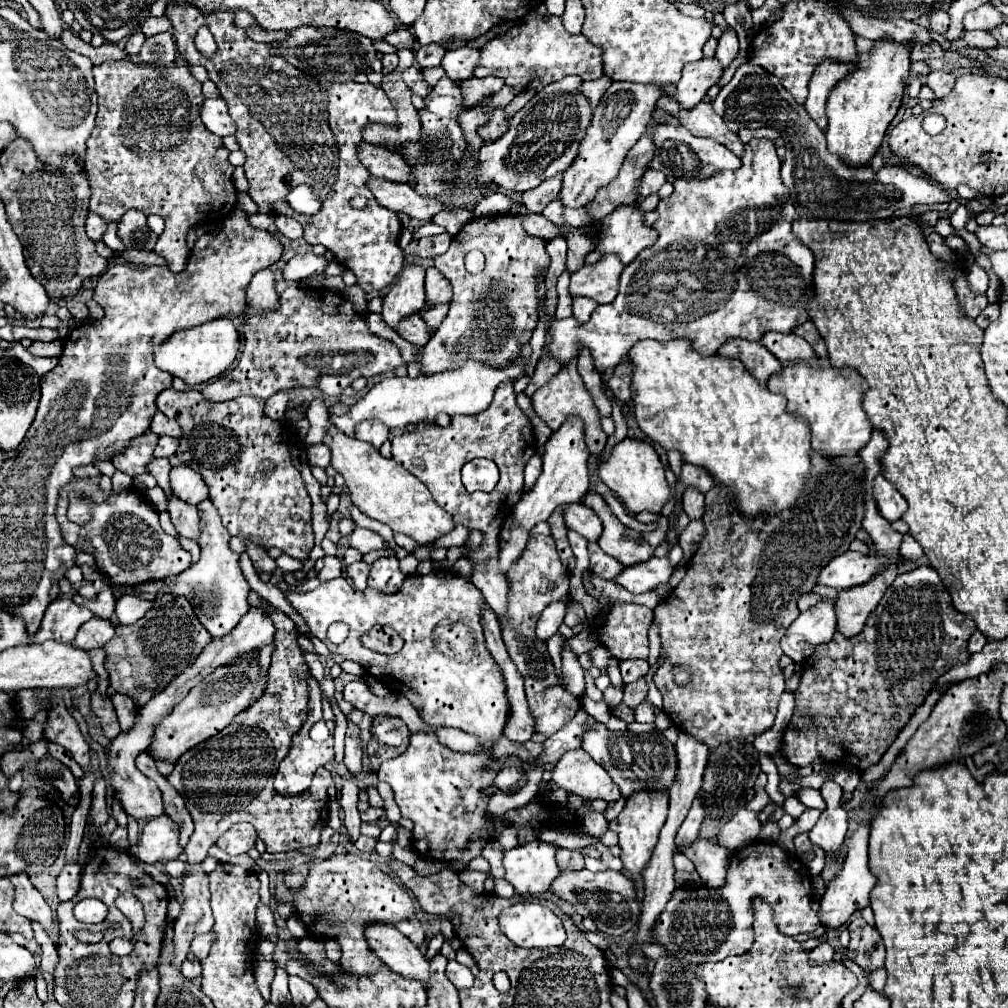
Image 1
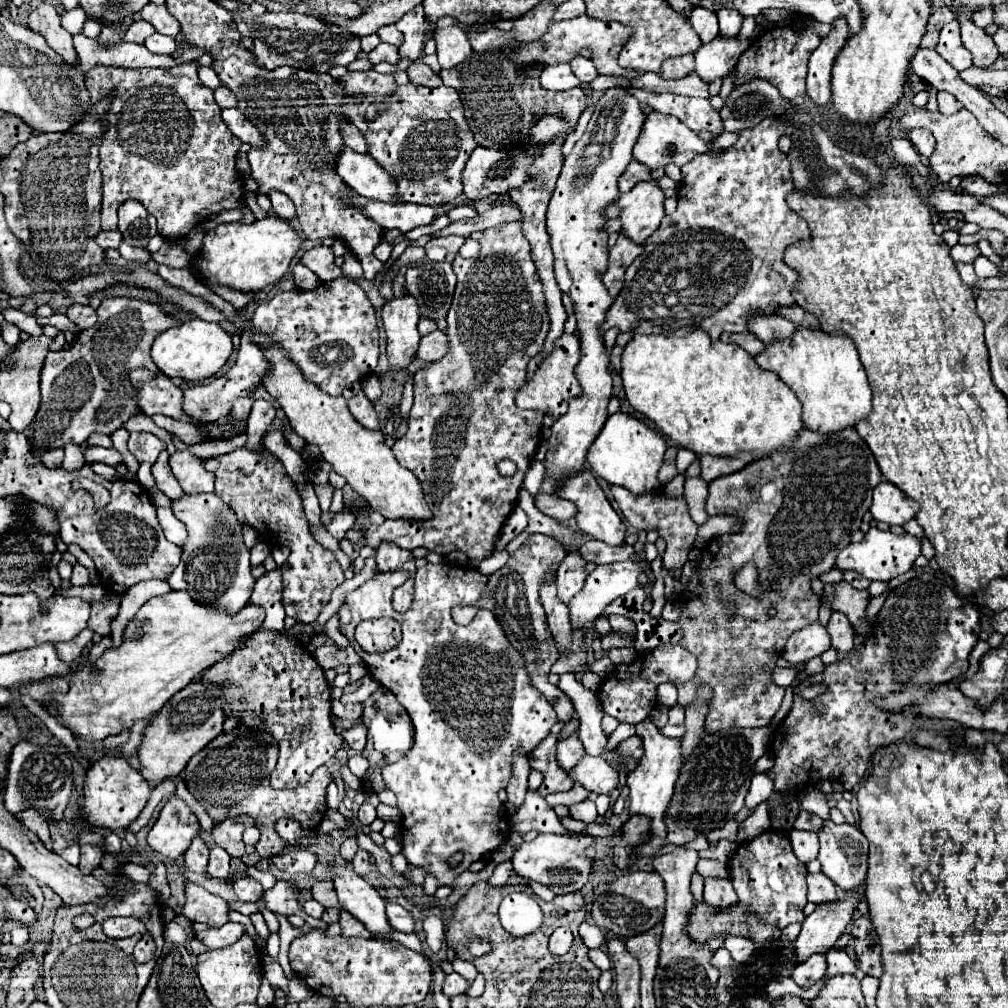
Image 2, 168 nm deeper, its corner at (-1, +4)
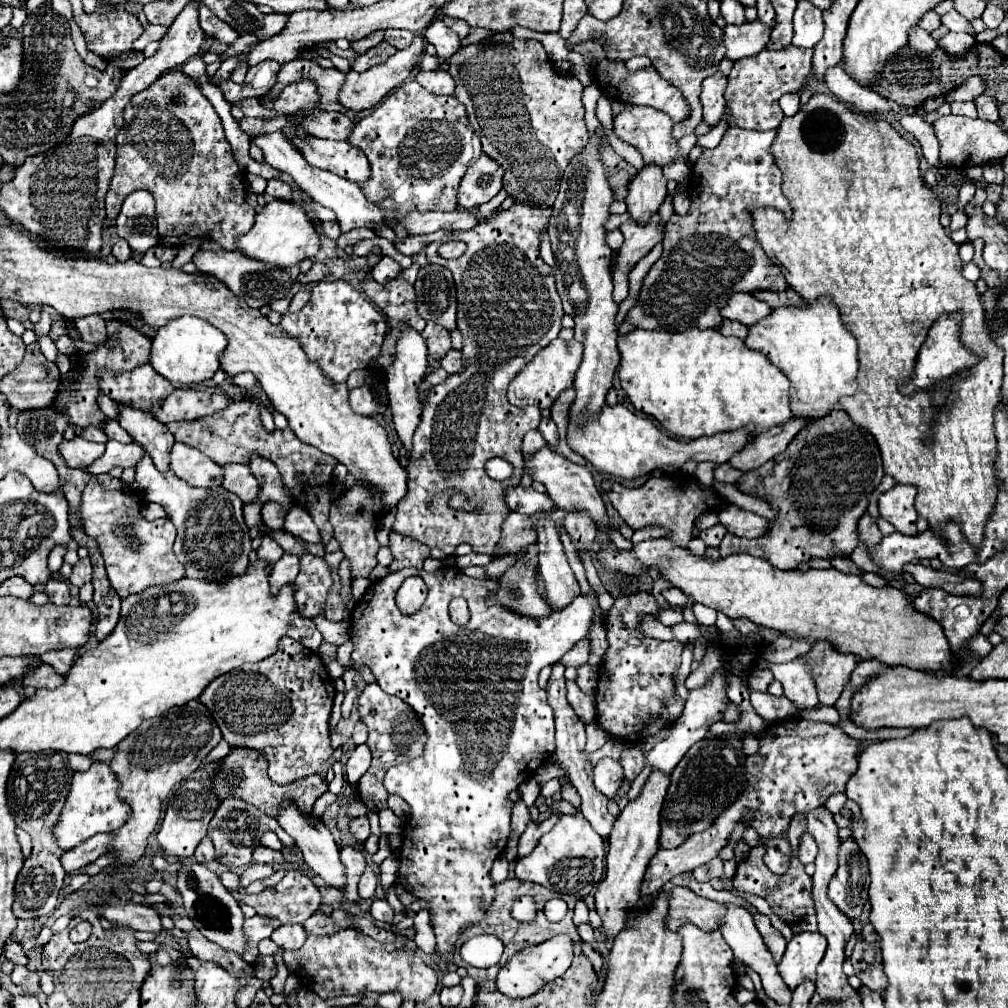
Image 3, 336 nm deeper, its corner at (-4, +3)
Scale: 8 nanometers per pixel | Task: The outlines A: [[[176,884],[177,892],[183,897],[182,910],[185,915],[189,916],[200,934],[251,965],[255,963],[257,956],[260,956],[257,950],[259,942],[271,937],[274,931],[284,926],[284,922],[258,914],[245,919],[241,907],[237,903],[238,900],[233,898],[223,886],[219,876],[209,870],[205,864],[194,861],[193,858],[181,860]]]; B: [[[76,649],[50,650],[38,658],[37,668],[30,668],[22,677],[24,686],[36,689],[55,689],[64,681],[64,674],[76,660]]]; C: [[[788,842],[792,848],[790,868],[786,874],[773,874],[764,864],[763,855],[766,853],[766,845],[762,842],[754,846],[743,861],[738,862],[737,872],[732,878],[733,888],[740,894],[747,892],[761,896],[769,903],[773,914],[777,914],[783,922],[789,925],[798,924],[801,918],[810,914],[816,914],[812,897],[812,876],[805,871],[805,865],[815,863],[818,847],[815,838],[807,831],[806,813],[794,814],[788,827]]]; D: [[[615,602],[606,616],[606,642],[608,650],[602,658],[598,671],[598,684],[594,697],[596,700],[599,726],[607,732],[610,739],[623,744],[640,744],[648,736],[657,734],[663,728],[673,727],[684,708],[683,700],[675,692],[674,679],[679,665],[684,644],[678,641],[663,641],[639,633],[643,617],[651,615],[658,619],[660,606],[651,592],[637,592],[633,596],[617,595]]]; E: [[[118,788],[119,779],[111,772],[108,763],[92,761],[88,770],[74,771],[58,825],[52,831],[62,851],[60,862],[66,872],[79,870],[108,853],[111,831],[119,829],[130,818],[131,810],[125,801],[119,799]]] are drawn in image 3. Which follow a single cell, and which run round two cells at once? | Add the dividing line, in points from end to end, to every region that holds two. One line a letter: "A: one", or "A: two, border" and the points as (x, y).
A: two, border (245, 919), (242, 930), (247, 941), (247, 947), (242, 957)
B: two, border (39, 662), (47, 663), (57, 673), (63, 675)
C: two, border (807, 833), (800, 838), (797, 848), (798, 859), (804, 865)
D: one
E: two, border (110, 833), (95, 833), (62, 853)

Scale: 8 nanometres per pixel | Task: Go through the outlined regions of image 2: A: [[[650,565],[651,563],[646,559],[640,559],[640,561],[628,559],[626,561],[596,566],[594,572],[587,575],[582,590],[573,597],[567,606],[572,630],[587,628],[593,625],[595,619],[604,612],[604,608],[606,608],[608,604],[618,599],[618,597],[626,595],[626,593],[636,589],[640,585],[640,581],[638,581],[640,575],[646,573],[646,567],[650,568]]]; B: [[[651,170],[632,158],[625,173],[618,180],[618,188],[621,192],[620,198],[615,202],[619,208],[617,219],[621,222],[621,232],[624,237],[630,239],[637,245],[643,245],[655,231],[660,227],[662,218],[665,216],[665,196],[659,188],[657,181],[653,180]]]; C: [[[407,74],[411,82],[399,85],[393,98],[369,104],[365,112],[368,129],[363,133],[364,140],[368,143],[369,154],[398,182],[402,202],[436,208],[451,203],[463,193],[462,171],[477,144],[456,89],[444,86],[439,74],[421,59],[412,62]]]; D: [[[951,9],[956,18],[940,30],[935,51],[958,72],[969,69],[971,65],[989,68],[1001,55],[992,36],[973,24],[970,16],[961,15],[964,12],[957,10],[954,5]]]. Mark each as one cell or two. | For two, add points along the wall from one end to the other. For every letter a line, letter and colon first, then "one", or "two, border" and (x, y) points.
A: one
B: two, border (652, 180), (638, 182), (631, 189), (621, 193)
C: two, border (411, 82), (430, 87), (442, 84)
D: two, border (956, 18), (960, 26), (961, 42), (970, 54), (973, 64)

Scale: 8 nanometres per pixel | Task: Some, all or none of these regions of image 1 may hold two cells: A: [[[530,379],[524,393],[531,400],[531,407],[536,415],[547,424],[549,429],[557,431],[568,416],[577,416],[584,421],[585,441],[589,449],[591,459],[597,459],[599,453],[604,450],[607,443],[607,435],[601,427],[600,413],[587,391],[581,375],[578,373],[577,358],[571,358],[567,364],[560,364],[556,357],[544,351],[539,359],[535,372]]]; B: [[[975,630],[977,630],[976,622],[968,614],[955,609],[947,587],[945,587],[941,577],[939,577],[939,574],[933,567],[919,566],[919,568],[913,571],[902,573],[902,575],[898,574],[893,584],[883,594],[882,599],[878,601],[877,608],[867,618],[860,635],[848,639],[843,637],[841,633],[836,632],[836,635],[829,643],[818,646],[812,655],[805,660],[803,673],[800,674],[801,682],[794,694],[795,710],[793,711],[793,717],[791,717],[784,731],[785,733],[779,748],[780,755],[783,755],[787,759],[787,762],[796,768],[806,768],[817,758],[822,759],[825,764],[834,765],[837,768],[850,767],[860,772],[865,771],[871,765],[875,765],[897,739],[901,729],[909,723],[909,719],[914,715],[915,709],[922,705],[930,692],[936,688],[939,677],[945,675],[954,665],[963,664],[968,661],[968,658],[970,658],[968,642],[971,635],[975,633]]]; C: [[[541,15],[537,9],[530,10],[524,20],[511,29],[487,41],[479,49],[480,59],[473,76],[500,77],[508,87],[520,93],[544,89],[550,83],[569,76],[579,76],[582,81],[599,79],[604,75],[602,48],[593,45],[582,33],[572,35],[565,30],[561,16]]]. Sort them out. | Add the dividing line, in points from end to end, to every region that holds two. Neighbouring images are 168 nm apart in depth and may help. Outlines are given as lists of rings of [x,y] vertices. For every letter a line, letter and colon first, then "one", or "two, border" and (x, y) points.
A: two, border (562, 364), (560, 369), (529, 397)
B: one
C: one

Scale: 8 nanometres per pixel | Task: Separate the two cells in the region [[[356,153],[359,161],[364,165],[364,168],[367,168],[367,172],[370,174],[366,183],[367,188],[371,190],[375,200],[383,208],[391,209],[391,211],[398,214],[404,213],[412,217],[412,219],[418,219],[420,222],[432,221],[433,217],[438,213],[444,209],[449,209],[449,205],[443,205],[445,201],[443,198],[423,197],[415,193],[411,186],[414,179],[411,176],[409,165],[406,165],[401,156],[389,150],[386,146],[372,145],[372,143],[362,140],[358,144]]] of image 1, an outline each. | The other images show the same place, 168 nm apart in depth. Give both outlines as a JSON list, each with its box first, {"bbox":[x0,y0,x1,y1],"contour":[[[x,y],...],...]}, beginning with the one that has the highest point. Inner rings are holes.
[{"bbox":[356,140,414,185],"contour":[[[362,140],[358,144],[356,153],[370,175],[386,178],[389,181],[406,182],[410,185],[414,182],[409,165],[386,146],[372,145]]]},{"bbox":[366,175,449,222],"contour":[[[370,175],[366,184],[383,208],[398,214],[404,213],[420,222],[432,221],[438,213],[449,209],[449,205],[443,205],[445,199],[420,196],[406,182],[389,181]]]}]

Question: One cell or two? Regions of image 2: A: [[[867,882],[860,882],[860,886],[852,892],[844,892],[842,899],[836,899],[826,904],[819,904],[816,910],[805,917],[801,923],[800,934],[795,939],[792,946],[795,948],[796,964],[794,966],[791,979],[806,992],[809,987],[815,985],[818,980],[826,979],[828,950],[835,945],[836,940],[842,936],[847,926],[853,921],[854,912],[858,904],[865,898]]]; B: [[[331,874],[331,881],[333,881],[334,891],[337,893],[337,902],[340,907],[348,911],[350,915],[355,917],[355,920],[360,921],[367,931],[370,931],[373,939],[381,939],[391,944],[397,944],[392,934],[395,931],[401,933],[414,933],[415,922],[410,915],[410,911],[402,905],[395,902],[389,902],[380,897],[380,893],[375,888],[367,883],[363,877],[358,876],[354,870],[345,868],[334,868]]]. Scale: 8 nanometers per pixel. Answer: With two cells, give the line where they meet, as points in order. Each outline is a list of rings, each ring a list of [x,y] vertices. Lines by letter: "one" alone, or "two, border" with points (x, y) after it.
A: two, border (825, 953), (821, 951), (814, 952), (805, 960), (796, 962)
B: two, border (388, 901), (385, 904), (385, 915), (388, 923), (395, 930)

